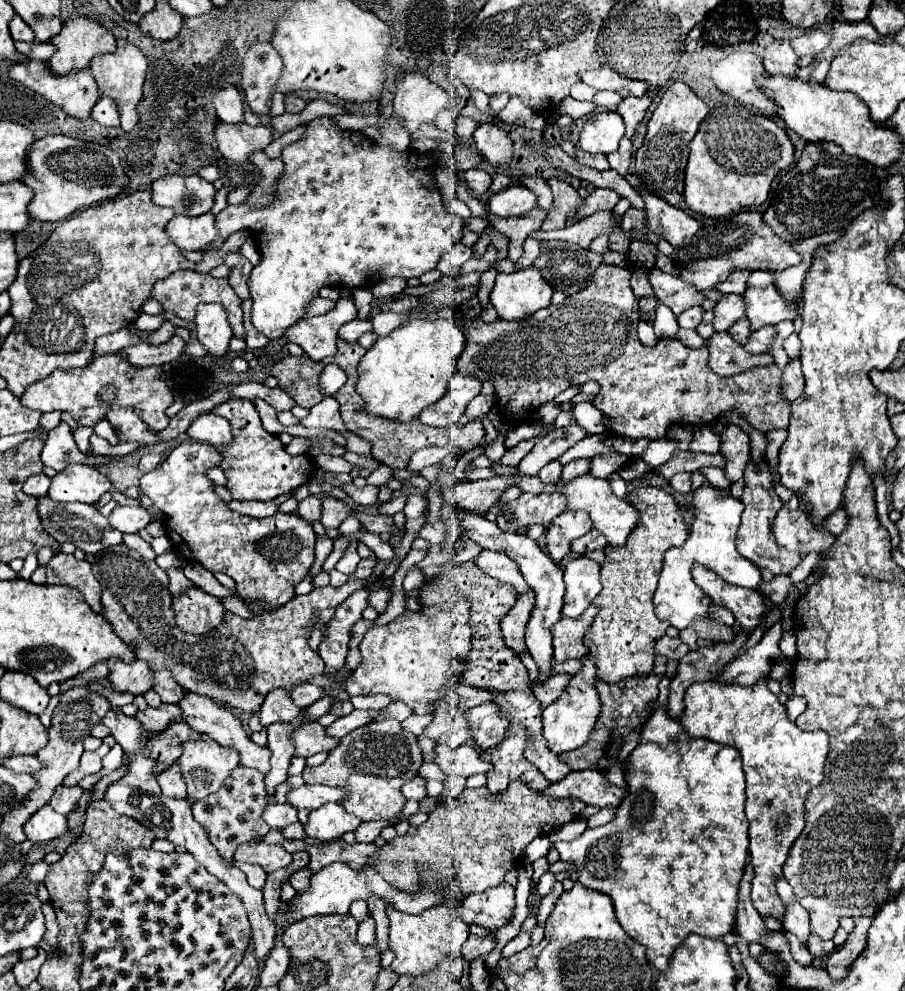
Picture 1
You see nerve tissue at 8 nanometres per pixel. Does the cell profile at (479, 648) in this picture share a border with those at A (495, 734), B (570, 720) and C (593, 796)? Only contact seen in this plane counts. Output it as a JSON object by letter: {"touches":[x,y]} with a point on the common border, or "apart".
{"A":{"touches":[499,711]},"B":{"touches":[544,737]},"C":{"touches":[561,778]}}

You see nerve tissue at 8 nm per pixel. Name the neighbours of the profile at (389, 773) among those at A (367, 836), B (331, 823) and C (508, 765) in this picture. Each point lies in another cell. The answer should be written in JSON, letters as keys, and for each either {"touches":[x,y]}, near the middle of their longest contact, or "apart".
{"A":{"touches":[377,820]},"B":{"touches":[349,812]},"C":"apart"}

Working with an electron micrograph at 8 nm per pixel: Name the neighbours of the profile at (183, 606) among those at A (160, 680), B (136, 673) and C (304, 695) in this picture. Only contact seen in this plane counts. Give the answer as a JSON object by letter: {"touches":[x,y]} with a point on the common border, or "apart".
{"A":"apart","B":"apart","C":"apart"}

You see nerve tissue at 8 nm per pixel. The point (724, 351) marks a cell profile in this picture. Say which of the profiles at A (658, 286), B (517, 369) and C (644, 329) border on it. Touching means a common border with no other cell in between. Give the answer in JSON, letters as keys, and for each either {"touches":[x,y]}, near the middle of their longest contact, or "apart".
{"A":"apart","B":{"touches":[729,375]},"C":"apart"}

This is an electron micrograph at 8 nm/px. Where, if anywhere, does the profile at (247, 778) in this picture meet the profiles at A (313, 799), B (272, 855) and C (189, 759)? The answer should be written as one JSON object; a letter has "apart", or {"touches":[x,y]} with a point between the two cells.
{"A":"apart","B":{"touches":[240,845]},"C":{"touches":[220,787]}}

